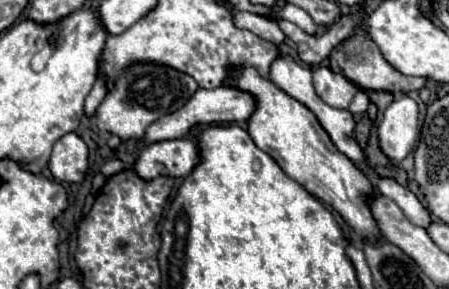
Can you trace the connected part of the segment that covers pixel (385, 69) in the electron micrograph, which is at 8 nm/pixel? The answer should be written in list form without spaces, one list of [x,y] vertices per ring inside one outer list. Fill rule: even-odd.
[[[351,36],[347,38],[339,48],[335,48],[329,56],[329,66],[333,72],[343,74],[351,82],[355,82],[363,90],[385,90],[391,94],[407,94],[413,90],[419,90],[427,84],[427,78],[411,78],[401,72],[397,72],[379,52],[377,44],[367,36]]]

